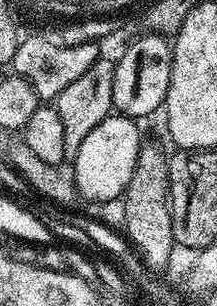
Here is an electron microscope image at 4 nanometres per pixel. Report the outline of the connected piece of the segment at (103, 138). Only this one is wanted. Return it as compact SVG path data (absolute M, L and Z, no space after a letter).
M113 113L86 140L82 140L82 148L78 148L76 161L72 163L76 177L76 193L88 202L112 202L121 197L124 189L130 184L130 176L134 176L134 164L138 160L138 152L142 145L140 130L135 121L124 115Z

